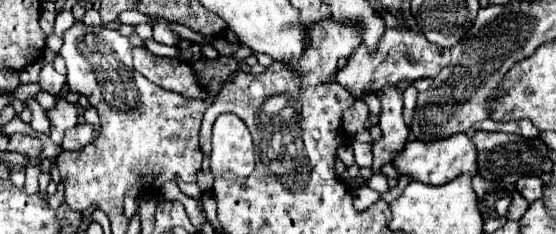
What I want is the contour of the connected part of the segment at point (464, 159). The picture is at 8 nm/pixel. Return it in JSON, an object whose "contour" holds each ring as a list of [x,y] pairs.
{"contour":[[[451,135],[449,139],[437,139],[437,143],[419,143],[419,141],[409,141],[403,151],[395,157],[393,165],[401,175],[409,175],[411,179],[429,183],[429,185],[441,185],[447,183],[463,173],[467,175],[477,175],[477,153],[473,147],[473,141],[469,135]]]}

